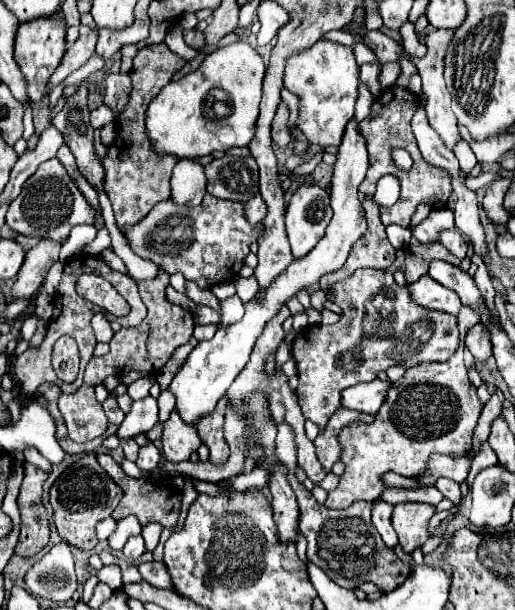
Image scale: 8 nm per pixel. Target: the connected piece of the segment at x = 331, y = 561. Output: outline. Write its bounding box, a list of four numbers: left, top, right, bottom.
[275,424,409,592]

